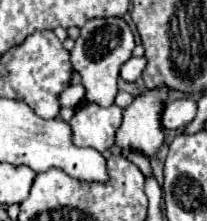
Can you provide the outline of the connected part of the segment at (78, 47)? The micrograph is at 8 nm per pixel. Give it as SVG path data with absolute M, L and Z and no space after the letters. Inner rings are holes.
M92 18L82 26L82 32L70 52L70 60L74 70L82 76L82 84L86 88L86 100L96 102L100 106L114 104L118 94L118 74L122 64L130 56L141 57L145 55L144 48L137 44L134 48L134 32L124 18ZM132 48L134 48L132 52Z

